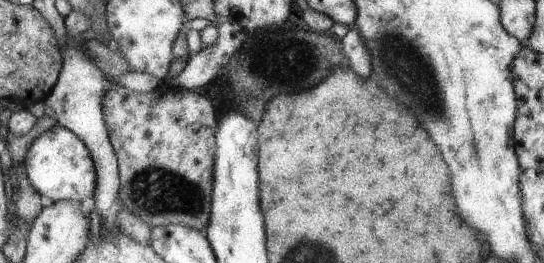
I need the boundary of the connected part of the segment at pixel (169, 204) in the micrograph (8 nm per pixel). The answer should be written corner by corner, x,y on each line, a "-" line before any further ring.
123,85
115,86
107,92
107,96
103,98
103,107
105,108
105,118
107,130
110,134
110,142
113,144
114,152
118,158
118,170
121,172
121,188
119,189
119,198
123,202
123,206
127,206
129,212
133,212
135,216
139,216
145,224
151,228
159,228
159,226
169,226
169,224
181,224
187,228
193,228
203,232
207,232
207,224
210,221
211,212
211,182
214,182
214,160
215,160
215,128
217,128
217,116
215,116
215,106
209,100
209,96
203,96
200,90
181,89
161,90
155,88
146,93
136,93

